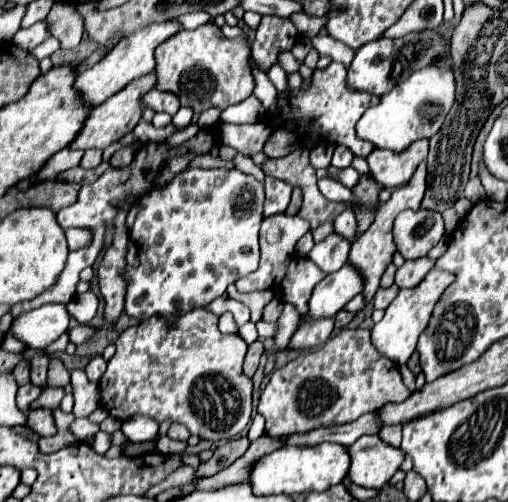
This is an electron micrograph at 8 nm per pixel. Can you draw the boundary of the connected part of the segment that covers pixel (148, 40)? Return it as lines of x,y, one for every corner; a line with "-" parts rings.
169,20
169,22
161,22
161,24
151,24
151,26
147,26
147,28
139,30
139,32
133,32
131,36
123,38
101,62
97,62
93,68
85,70
83,74
79,74
75,78
73,88
79,92
81,102
95,108
95,106
103,104
107,98
111,98
113,94
117,94
119,90
123,90
131,80
153,72
153,68
155,68
153,52
157,48
157,44
165,42
175,32
179,32
179,24

